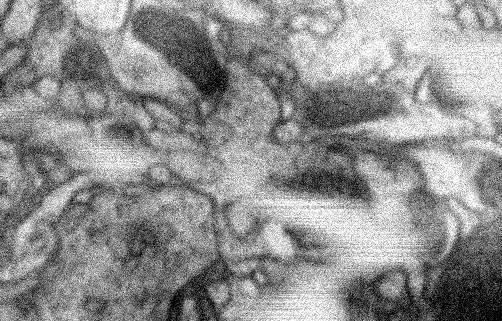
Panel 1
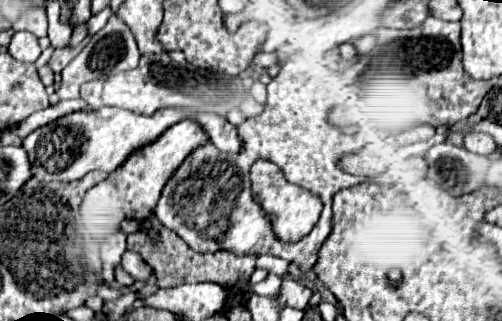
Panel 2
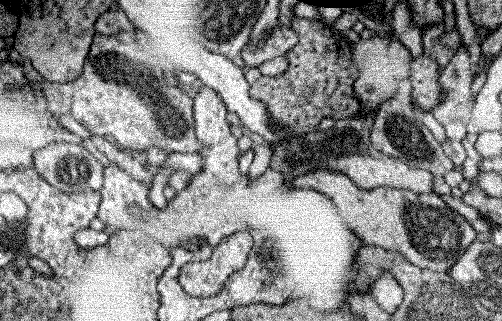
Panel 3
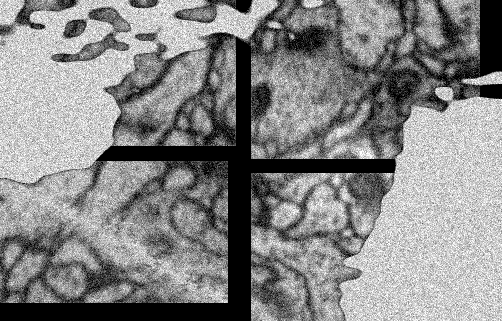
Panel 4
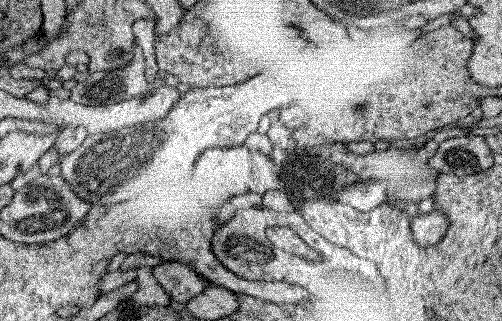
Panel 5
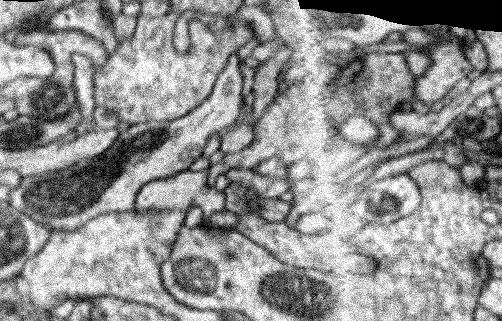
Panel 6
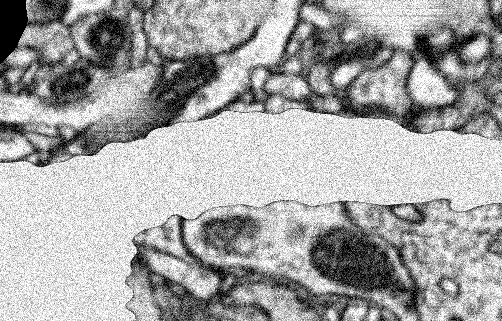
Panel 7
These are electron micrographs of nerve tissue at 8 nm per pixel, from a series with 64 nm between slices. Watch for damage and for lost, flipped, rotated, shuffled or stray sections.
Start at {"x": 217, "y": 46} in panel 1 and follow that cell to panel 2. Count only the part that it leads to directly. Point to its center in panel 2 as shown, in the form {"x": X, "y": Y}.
{"x": 364, "y": 45}

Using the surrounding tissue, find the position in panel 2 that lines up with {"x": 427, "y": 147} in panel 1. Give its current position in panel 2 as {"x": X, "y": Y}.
{"x": 121, "y": 114}

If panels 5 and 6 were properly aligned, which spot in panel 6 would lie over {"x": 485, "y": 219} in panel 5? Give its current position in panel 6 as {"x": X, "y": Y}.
{"x": 422, "y": 258}

